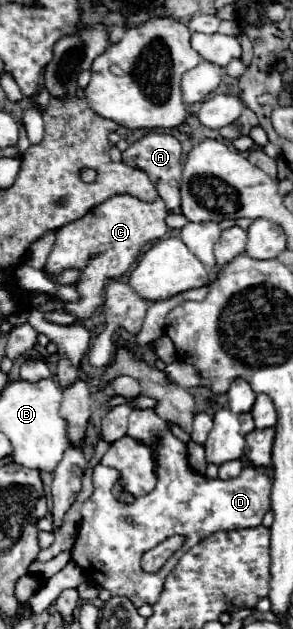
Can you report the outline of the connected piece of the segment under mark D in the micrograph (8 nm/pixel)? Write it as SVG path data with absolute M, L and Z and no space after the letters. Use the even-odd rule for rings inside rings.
M131 410L127 434L153 448L153 458L157 464L157 486L149 494L136 498L131 504L125 504L113 494L113 486L121 478L119 470L109 466L95 466L95 492L83 504L83 520L71 550L71 560L91 582L107 588L111 596L129 598L133 606L139 608L143 604L153 606L159 600L167 574L173 570L179 558L203 538L221 530L261 526L265 512L269 512L271 478L255 466L245 466L237 478L229 480L209 478L195 472L187 462L185 442L171 434L169 424L163 422L155 410ZM175 534L187 536L183 548L177 550L171 560L167 560L163 570L155 574L143 574L141 556Z

